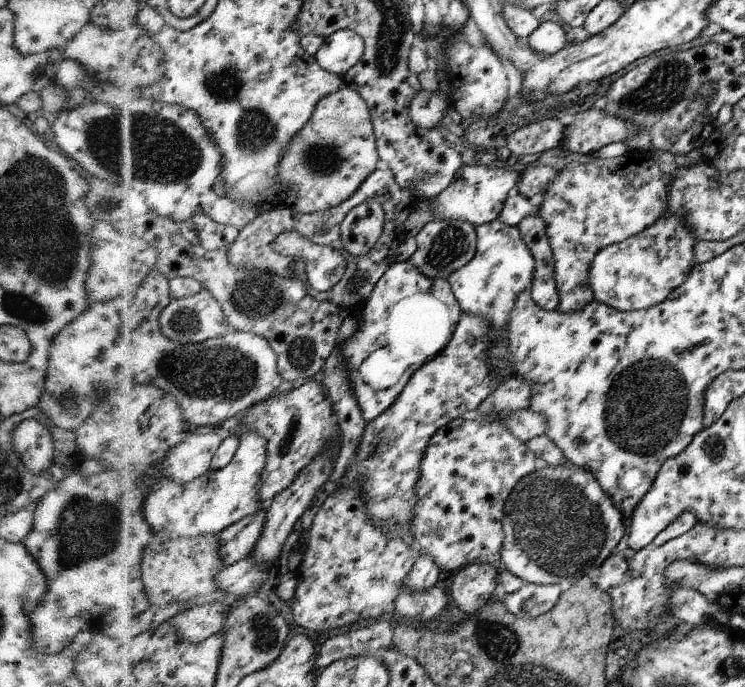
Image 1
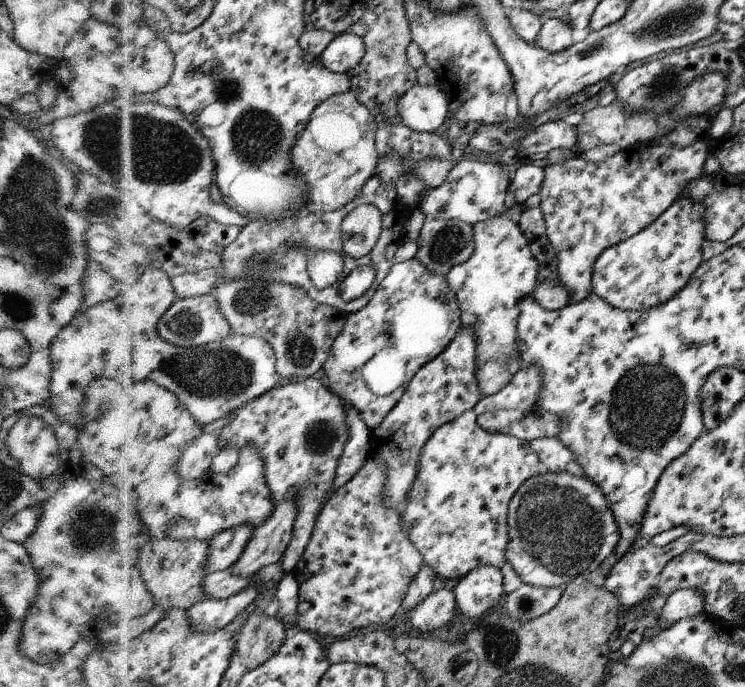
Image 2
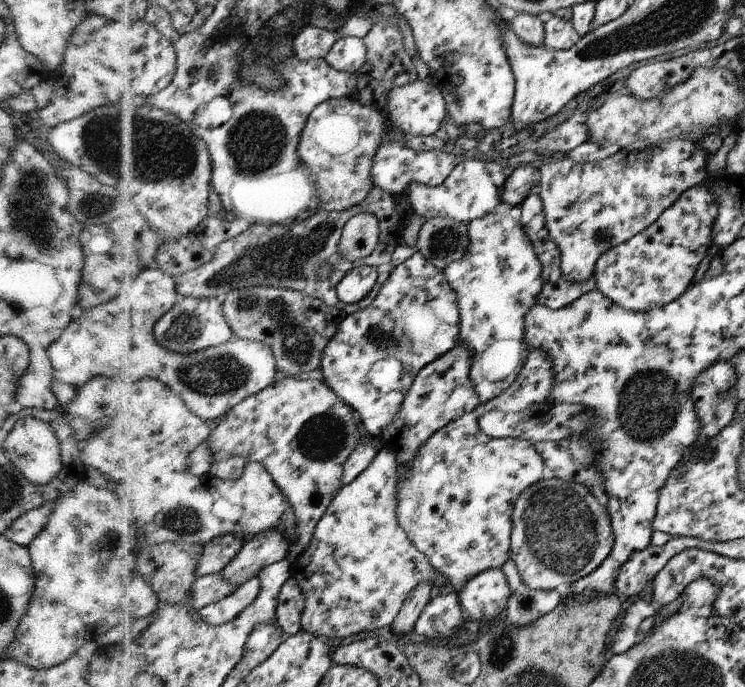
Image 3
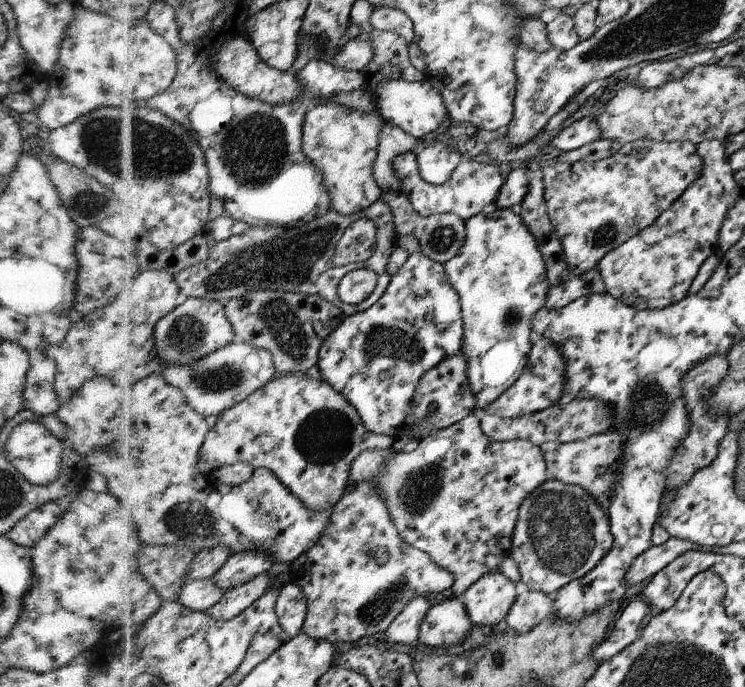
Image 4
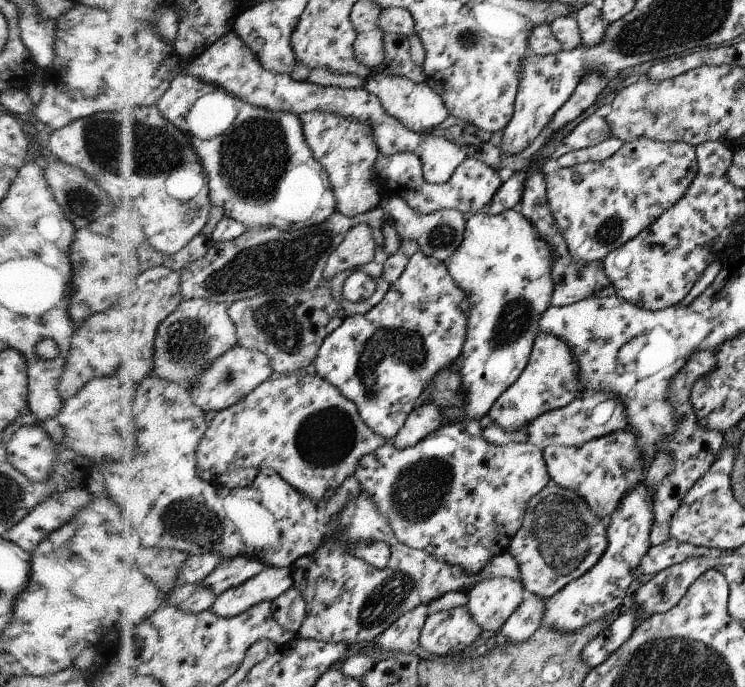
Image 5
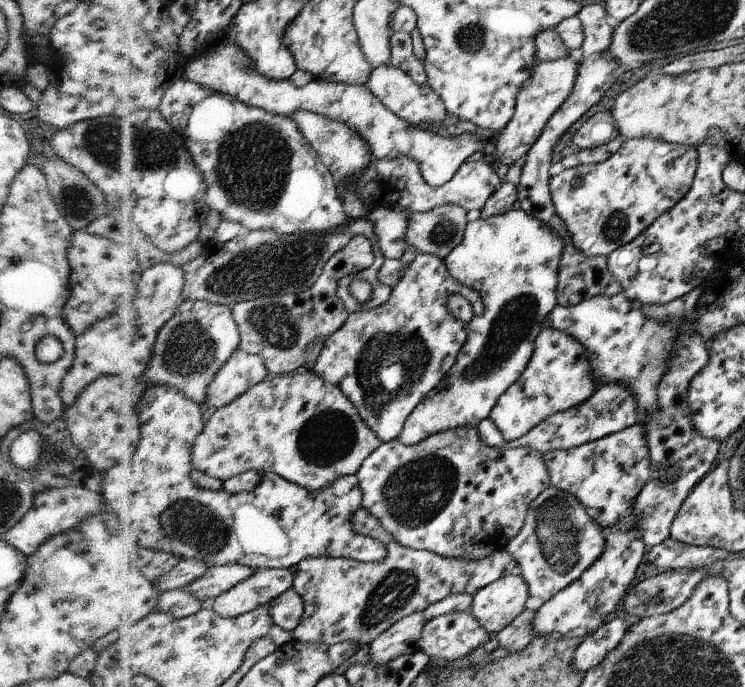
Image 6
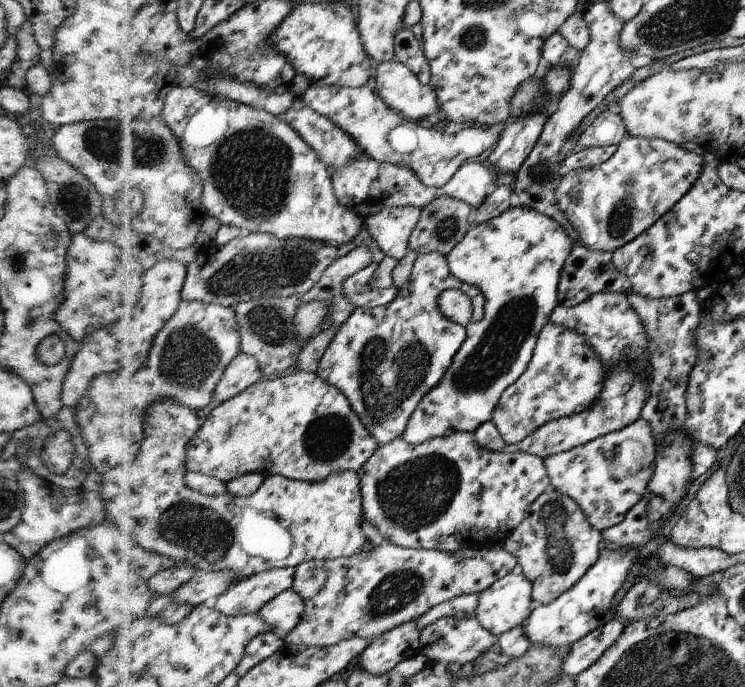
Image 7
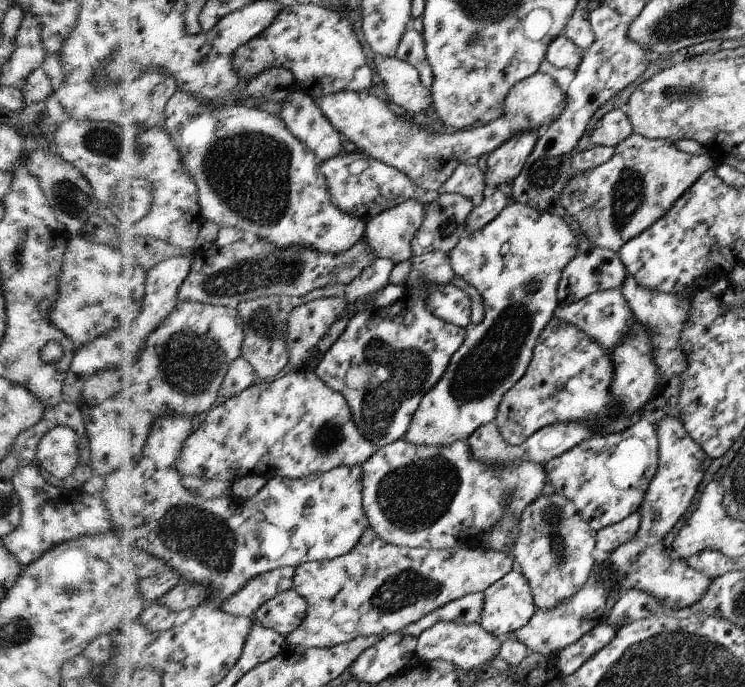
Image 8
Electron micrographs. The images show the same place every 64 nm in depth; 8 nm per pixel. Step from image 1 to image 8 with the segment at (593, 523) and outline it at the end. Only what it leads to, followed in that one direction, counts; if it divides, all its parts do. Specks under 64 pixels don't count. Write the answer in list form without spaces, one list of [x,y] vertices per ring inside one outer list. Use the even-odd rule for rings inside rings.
[[[541,494],[520,514],[520,536],[511,549],[521,572],[532,587],[533,602],[539,610],[549,610],[572,597],[589,580],[597,562],[592,550],[596,531],[582,519],[574,504],[563,495]]]

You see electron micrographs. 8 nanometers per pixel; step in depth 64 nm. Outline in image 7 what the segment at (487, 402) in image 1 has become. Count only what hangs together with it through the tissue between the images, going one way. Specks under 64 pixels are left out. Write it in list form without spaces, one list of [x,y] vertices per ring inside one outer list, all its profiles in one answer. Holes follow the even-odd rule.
[[[548,322],[536,338],[532,358],[524,373],[501,393],[491,421],[505,443],[517,444],[546,422],[589,409],[600,397],[605,378],[605,364],[586,337],[576,330]]]

